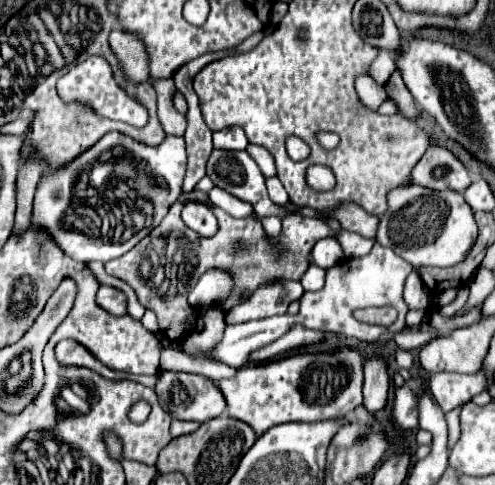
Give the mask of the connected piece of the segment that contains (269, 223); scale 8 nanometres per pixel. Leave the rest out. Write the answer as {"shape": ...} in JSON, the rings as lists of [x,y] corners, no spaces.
{"shape":[[[254,212],[250,216],[252,218],[258,218],[270,236],[277,237],[280,234],[280,218],[274,218],[274,216],[272,218],[262,218],[262,216],[254,214]]]}

